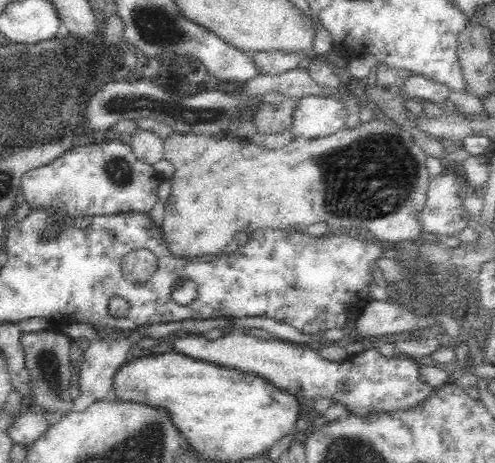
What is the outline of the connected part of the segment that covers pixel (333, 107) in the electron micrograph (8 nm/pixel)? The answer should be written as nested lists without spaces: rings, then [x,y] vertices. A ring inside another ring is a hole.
[[[308,95],[297,102],[291,131],[293,136],[318,138],[338,132],[345,121],[346,110],[342,101]]]

